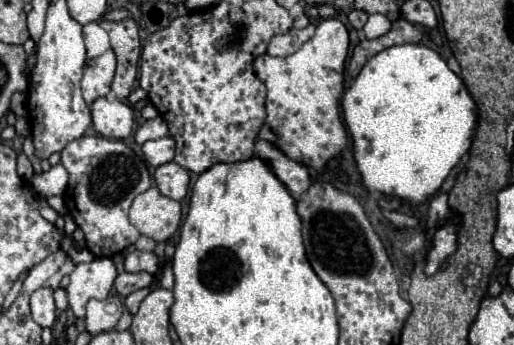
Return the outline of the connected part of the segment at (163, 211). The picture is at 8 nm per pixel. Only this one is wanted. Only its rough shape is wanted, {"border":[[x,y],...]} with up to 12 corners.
{"border":[[158,187],[130,207],[132,225],[158,243],[180,227],[180,203]]}

